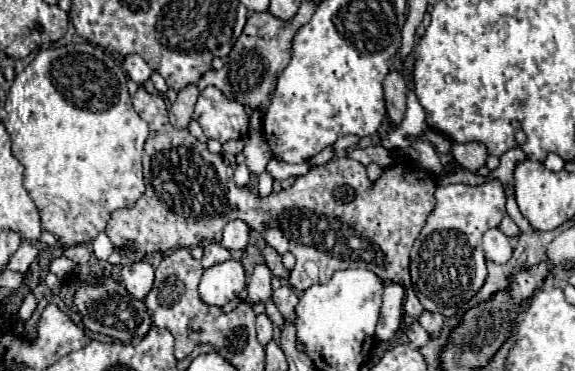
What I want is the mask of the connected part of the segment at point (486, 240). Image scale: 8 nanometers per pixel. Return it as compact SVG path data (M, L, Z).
M493 228L493 230L487 230L483 236L483 252L487 260L495 264L505 264L511 258L513 248L509 238L499 228Z

